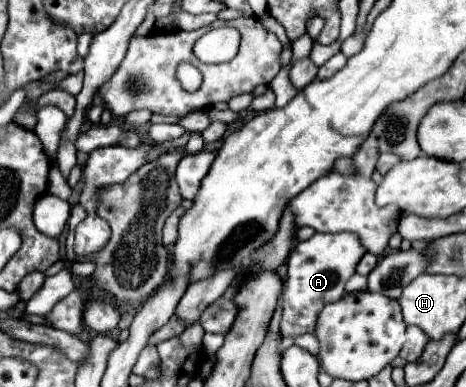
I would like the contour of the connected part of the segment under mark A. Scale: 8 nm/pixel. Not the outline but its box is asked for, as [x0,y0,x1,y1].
[281,234,365,336]

